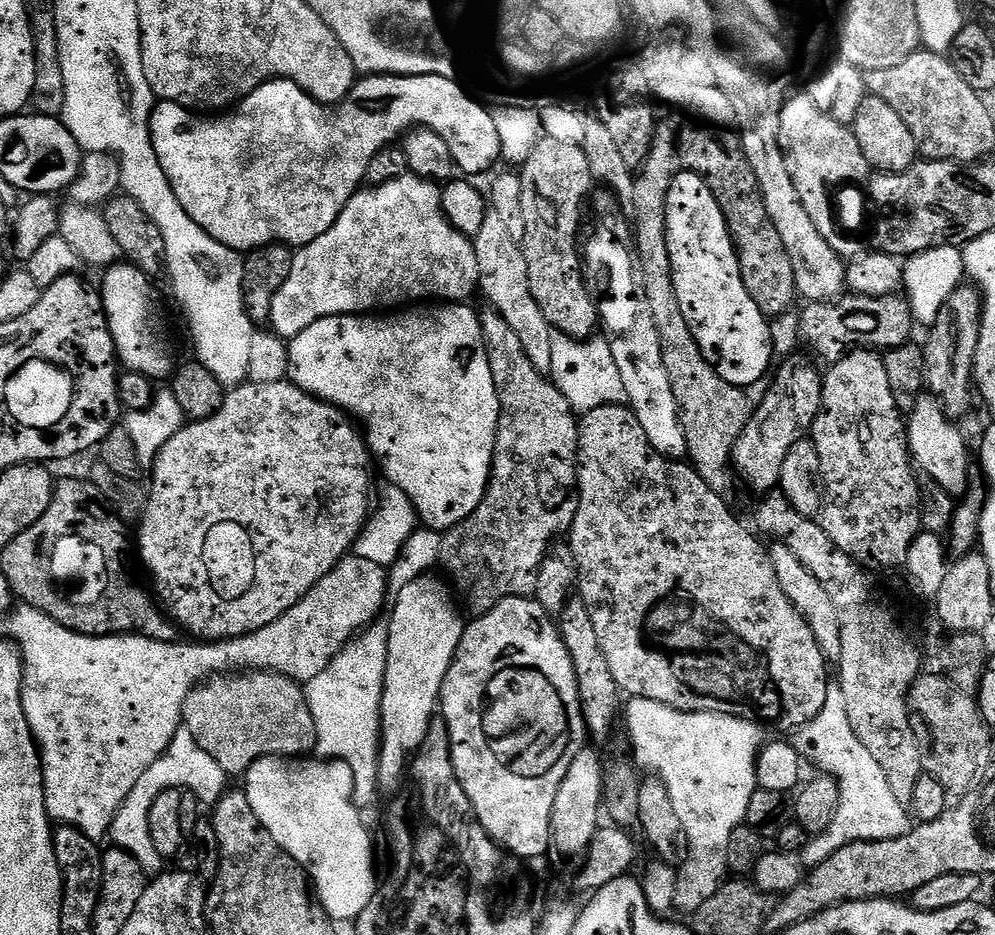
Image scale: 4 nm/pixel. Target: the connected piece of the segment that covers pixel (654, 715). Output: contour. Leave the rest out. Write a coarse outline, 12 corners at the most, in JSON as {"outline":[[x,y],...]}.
{"outline":[[623,705],[637,765],[664,784],[686,855],[672,906],[694,914],[758,787],[761,725]]}

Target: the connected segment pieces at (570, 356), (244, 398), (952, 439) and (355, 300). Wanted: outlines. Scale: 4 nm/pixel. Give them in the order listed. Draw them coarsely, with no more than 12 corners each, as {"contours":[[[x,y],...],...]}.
{"contours":[[[553,335],[550,379],[573,413],[624,404],[607,339]],[[287,379],[151,461],[134,544],[200,642],[353,551],[369,450]],[[931,395],[906,416],[908,451],[945,495],[968,488],[968,444]],[[411,174],[368,186],[293,255],[268,314],[471,301],[472,240]]]}

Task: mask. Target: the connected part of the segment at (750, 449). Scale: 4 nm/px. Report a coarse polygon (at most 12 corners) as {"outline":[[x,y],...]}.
{"outline":[[792,354],[732,447],[752,492],[777,491],[812,431],[821,369]]}

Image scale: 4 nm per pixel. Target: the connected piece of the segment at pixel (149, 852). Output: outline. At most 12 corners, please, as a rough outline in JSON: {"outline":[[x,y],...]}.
{"outline":[[181,726],[134,782],[110,829],[111,843],[145,873],[158,857],[150,806],[169,786],[200,792],[212,808],[228,773]]}

